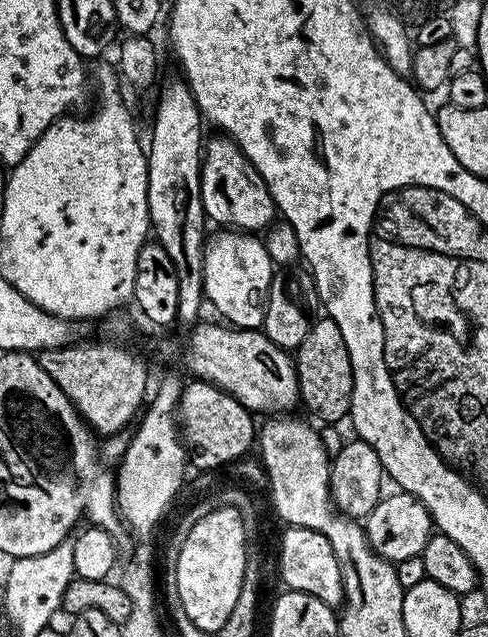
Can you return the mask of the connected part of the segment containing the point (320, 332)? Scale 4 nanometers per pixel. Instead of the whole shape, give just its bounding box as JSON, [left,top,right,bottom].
[293,316,354,422]

